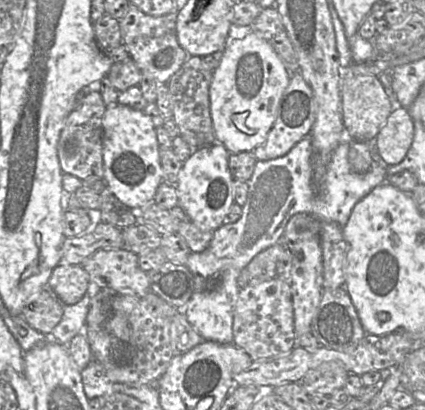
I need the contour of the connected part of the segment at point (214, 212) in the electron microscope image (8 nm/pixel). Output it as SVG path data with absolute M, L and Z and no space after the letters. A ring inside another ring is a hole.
M216 142L194 151L178 174L175 184L178 206L202 232L218 230L225 223L233 204L234 179L229 170L230 155L224 145Z

